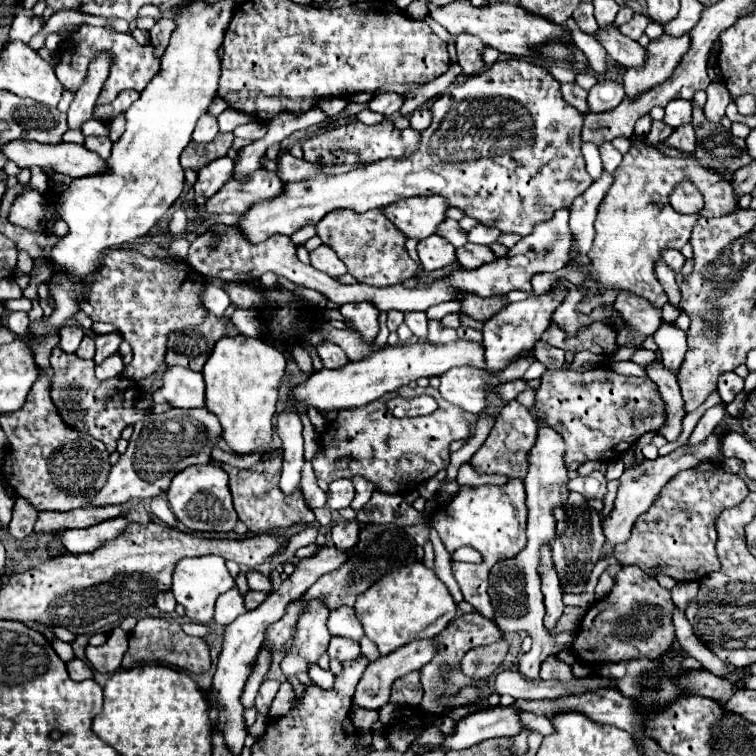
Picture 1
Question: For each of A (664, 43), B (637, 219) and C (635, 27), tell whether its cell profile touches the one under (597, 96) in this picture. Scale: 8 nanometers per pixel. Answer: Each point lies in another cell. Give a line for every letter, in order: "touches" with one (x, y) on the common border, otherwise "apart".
A: touches (624, 89)
B: apart
C: apart

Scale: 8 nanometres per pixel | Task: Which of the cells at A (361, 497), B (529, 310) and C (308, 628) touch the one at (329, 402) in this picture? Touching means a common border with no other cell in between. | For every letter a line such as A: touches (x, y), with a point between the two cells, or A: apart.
A: apart
B: touches (483, 354)
C: apart

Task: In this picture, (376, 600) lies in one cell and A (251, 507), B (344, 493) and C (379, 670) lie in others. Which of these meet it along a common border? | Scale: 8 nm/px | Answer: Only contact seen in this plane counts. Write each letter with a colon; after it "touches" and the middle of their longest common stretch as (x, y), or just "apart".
A: apart
B: apart
C: touches (405, 645)

